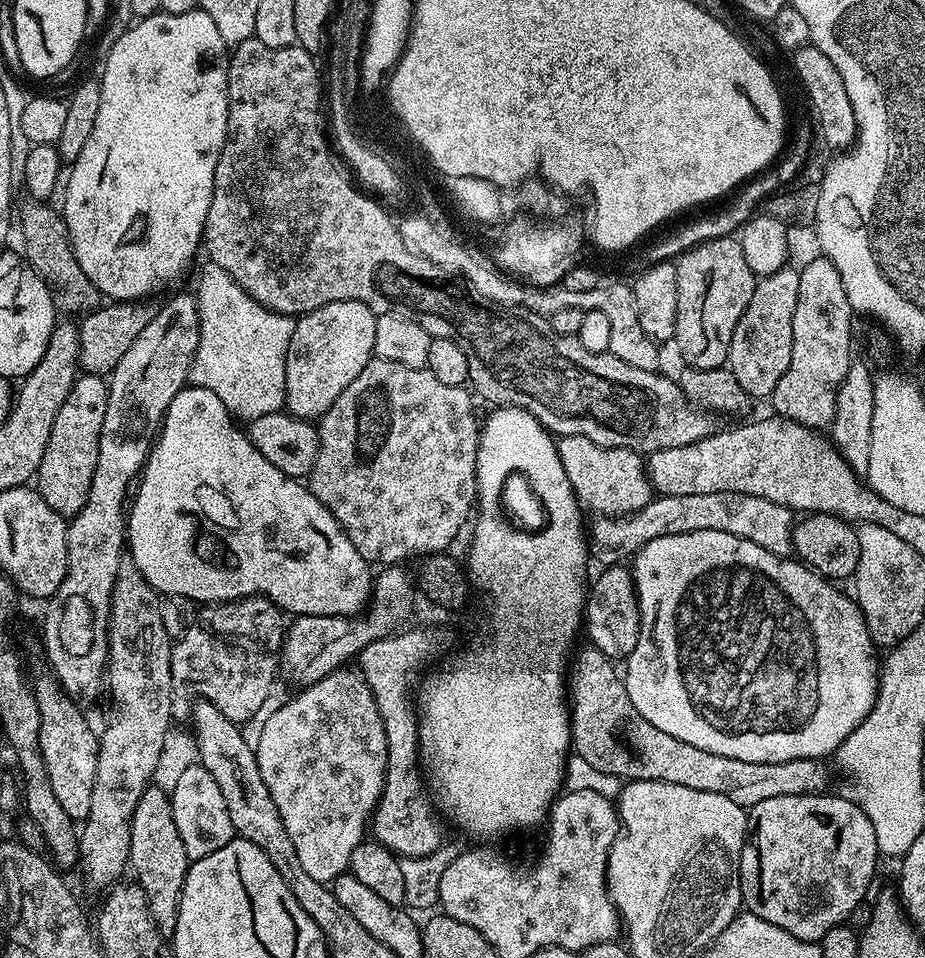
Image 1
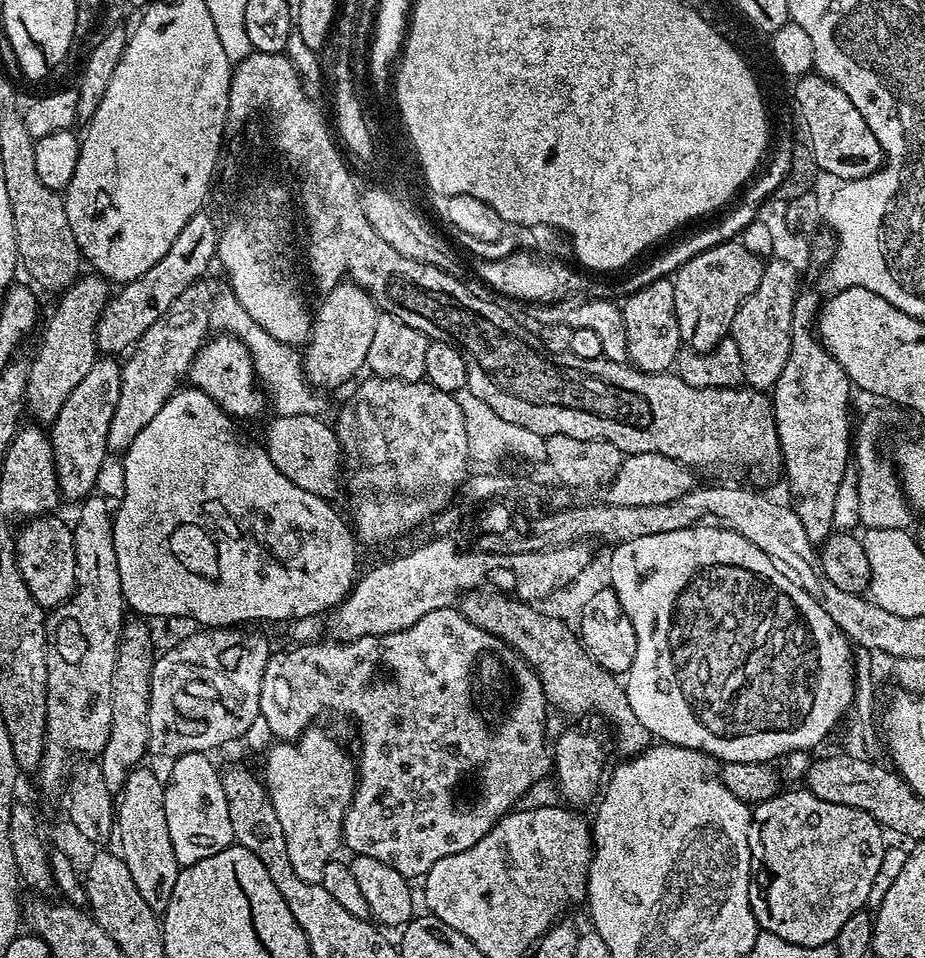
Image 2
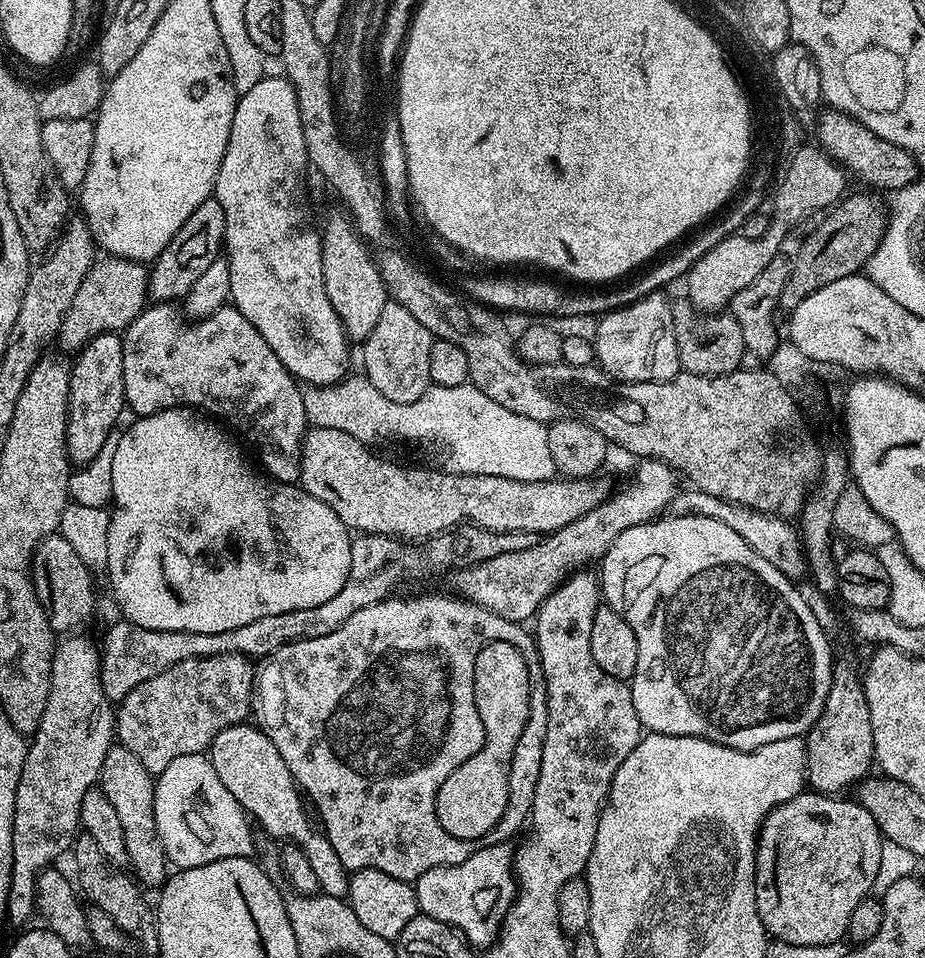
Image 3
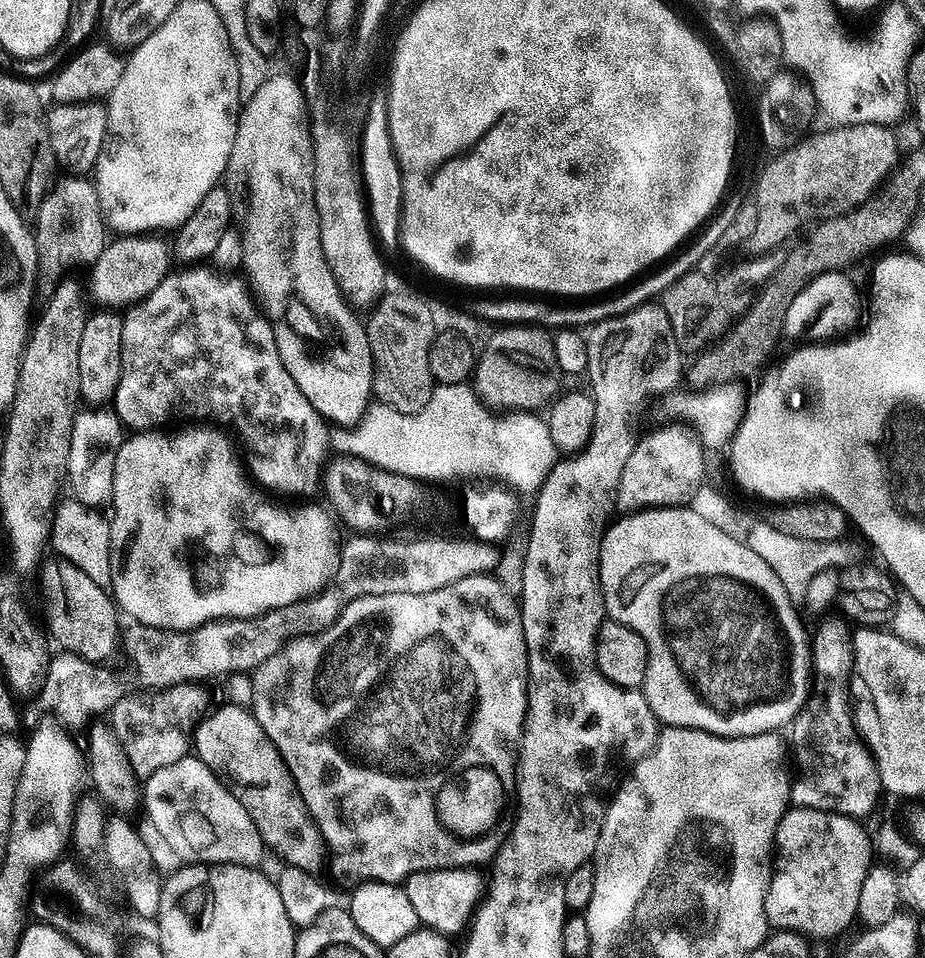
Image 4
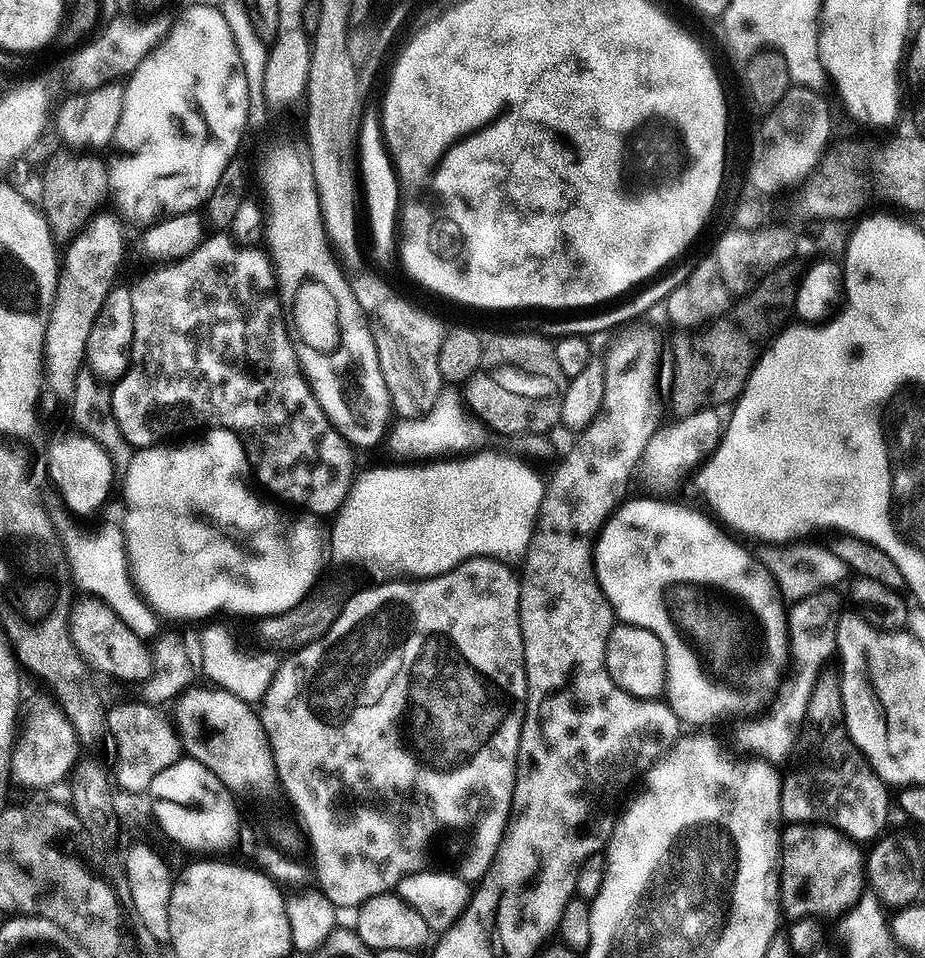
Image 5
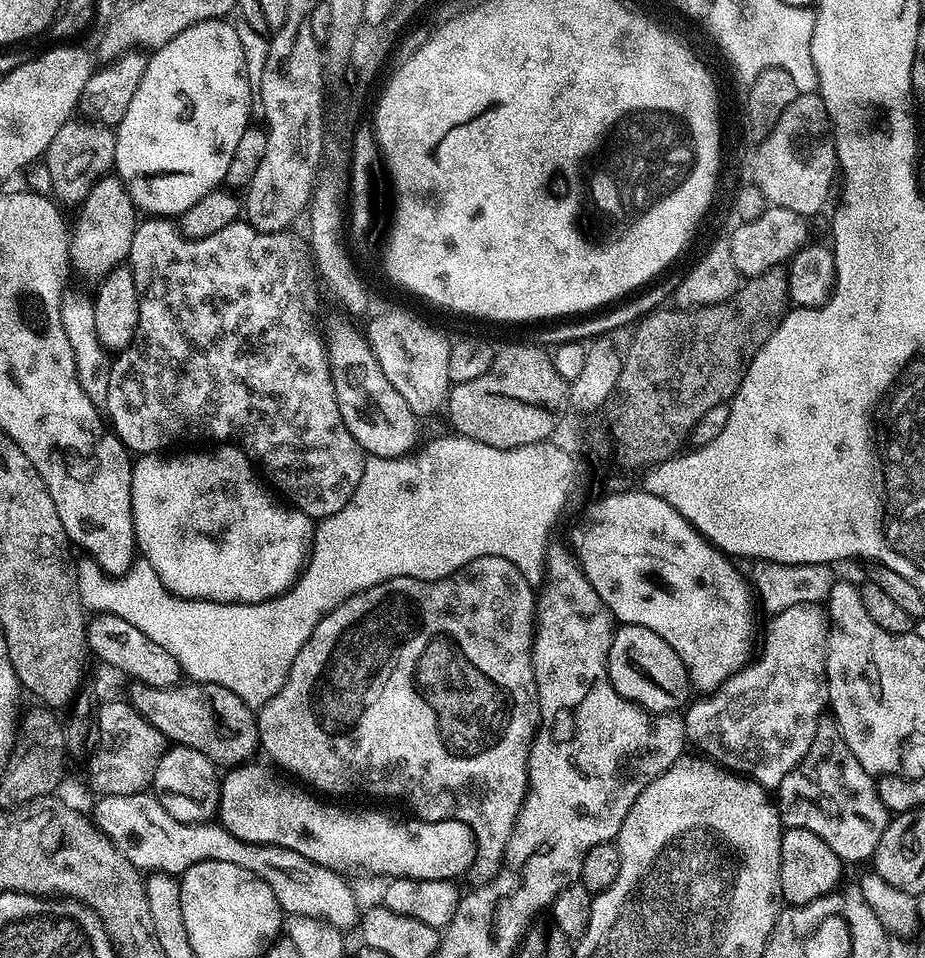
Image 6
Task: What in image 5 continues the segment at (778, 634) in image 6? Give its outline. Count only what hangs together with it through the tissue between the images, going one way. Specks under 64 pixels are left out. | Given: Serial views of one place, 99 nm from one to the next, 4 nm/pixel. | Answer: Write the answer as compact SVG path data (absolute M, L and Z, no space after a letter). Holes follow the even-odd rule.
M824 588L820 592L810 594L806 598L795 601L787 609L788 613L788 648L790 651L790 675L785 679L781 689L776 694L776 699L772 701L770 707L759 718L749 719L736 732L736 740L742 747L746 748L747 753L755 757L767 760L769 764L777 766L783 765L782 762L797 747L797 739L800 735L802 725L805 723L807 714L807 704L810 702L811 692L814 690L816 679L819 678L828 663L830 656L835 657L836 651L836 631L838 622L842 615L840 609L839 591L831 588Z

